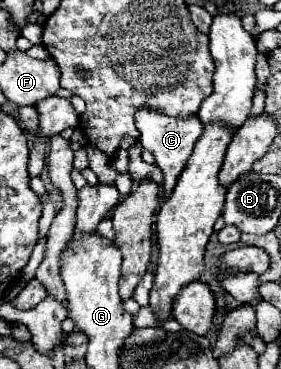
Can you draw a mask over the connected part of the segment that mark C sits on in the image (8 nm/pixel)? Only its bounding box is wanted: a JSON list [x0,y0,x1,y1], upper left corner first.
[137,111,203,197]

